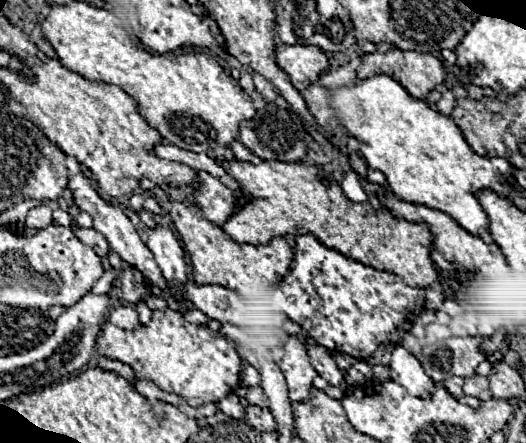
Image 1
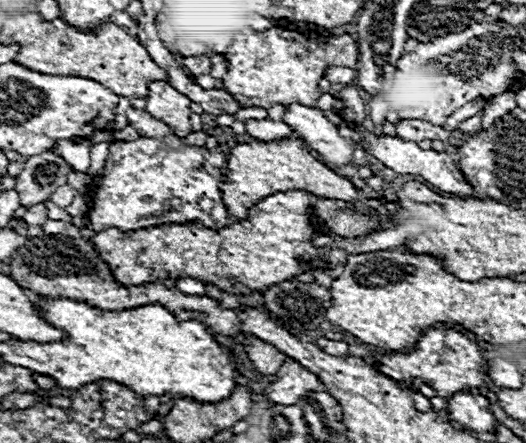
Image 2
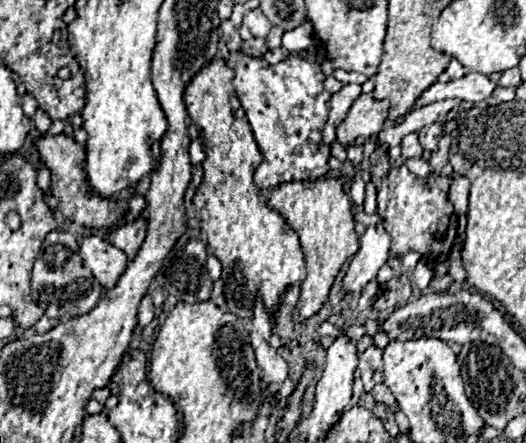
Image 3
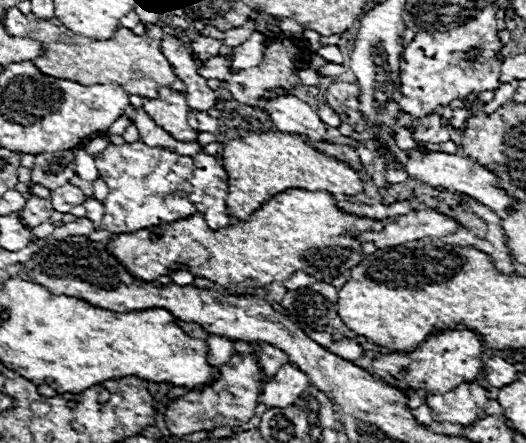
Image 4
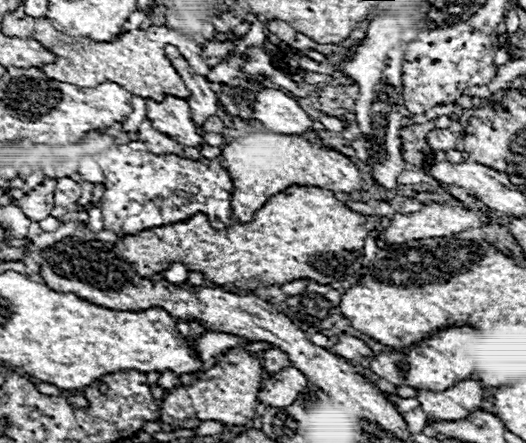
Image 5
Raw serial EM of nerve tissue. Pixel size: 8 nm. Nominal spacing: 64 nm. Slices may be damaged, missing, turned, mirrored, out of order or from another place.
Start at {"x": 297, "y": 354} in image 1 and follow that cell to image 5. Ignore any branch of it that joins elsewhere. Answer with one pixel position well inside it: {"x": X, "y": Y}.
{"x": 172, "y": 119}

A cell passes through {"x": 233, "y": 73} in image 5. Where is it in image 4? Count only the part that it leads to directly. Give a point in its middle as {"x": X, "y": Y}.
{"x": 220, "y": 68}

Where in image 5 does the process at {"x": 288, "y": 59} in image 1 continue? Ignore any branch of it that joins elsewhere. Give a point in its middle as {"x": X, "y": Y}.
{"x": 283, "y": 389}

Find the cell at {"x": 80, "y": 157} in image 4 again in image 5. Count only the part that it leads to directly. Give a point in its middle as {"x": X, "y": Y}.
{"x": 91, "y": 172}

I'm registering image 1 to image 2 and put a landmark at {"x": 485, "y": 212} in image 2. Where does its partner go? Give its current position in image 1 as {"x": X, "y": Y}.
{"x": 59, "y": 132}

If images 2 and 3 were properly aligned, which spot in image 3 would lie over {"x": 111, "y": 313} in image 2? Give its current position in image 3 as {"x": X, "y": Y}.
{"x": 149, "y": 73}

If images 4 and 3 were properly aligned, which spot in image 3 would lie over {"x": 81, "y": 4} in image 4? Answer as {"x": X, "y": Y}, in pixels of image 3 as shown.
{"x": 467, "y": 22}

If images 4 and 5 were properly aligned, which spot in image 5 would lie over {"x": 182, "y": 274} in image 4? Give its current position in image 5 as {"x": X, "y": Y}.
{"x": 179, "y": 273}

